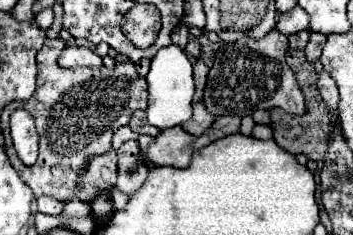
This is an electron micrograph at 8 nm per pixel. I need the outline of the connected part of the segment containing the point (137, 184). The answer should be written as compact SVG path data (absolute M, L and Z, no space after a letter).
M137 141L123 143L117 155L119 155L119 173L115 187L131 199L147 181L151 167L147 167L147 163L141 159L141 149Z

